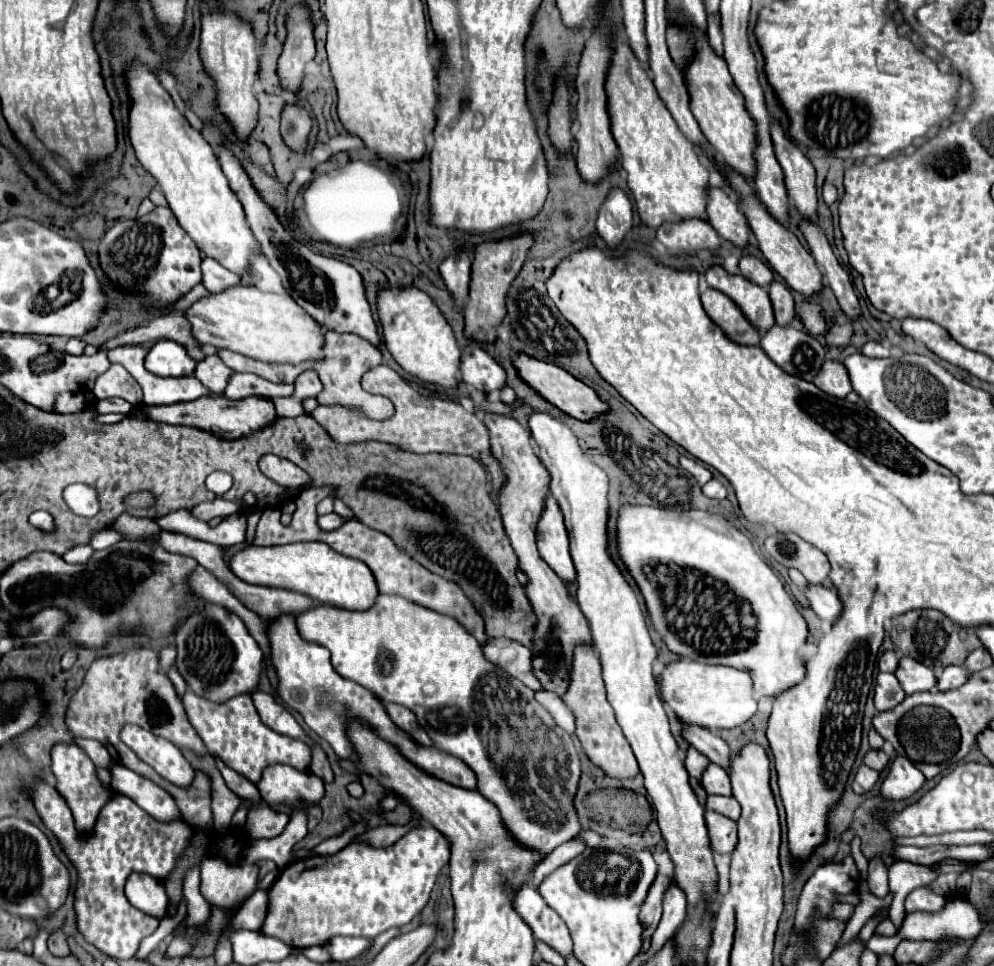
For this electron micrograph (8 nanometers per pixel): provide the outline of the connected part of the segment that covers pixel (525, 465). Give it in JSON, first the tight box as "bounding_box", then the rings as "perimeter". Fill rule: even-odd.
{"bounding_box":[483,414,593,696],"perimeter":[[[485,414],[483,422],[491,432],[491,454],[499,462],[505,478],[505,484],[499,490],[499,512],[503,518],[505,532],[511,540],[511,546],[519,558],[519,570],[523,570],[529,576],[525,592],[537,616],[533,638],[531,638],[533,674],[541,682],[543,690],[563,696],[571,684],[575,648],[583,644],[593,646],[593,638],[587,620],[583,618],[583,612],[579,610],[575,598],[569,594],[563,580],[559,580],[559,576],[543,562],[543,558],[537,552],[535,528],[541,518],[545,498],[549,494],[549,472],[543,466],[543,462],[537,458],[531,446],[531,438],[519,422],[499,414]]]}

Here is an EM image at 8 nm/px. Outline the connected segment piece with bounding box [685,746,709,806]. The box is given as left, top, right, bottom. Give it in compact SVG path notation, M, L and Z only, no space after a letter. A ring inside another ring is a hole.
M689 746L687 756L685 756L685 768L687 768L687 772L689 772L689 784L691 784L691 788L695 790L697 800L701 802L701 806L705 806L707 792L703 790L703 786L701 786L701 782L699 782L699 776L701 776L703 770L707 768L707 764L709 764L709 758L703 756L699 750L695 750L693 746Z

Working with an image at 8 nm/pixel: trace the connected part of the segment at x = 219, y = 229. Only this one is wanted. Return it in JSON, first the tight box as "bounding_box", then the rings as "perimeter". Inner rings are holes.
{"bounding_box":[127,64,261,276],"perimeter":[[[131,64],[127,72],[127,84],[133,100],[129,112],[131,144],[145,170],[157,178],[175,218],[203,256],[217,260],[221,266],[239,276],[249,274],[251,258],[261,254],[261,246],[247,226],[243,208],[231,192],[211,146],[177,112],[169,92],[143,64]]]}

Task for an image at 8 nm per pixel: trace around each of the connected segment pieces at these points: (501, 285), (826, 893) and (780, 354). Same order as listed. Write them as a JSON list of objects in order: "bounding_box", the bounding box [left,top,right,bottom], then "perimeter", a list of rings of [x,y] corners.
[{"bounding_box":[463,234,531,344],"perimeter":[[[523,234],[517,238],[501,240],[501,242],[485,242],[477,246],[475,258],[473,258],[473,272],[471,272],[471,286],[469,286],[469,304],[463,310],[465,318],[465,328],[463,334],[465,338],[471,338],[475,342],[483,344],[493,344],[497,340],[497,328],[503,324],[507,316],[507,292],[513,280],[517,278],[525,258],[527,250],[531,246],[531,234]]]},{"bounding_box":[795,856,861,930],"perimeter":[[[847,856],[843,862],[839,864],[823,864],[815,870],[815,874],[807,880],[807,884],[803,886],[803,892],[799,896],[799,906],[797,906],[797,914],[795,914],[795,930],[803,930],[809,926],[811,922],[811,910],[813,906],[819,906],[821,908],[821,914],[823,918],[827,918],[829,910],[831,910],[831,904],[835,902],[835,892],[837,894],[851,894],[857,890],[861,878],[859,878],[859,872],[857,872],[857,866],[853,862],[851,856]]]},{"bounding_box":[759,326,825,382],"perimeter":[[[773,326],[763,334],[759,346],[779,368],[797,378],[805,378],[807,382],[817,376],[825,362],[825,348],[821,342],[791,326]]]}]

